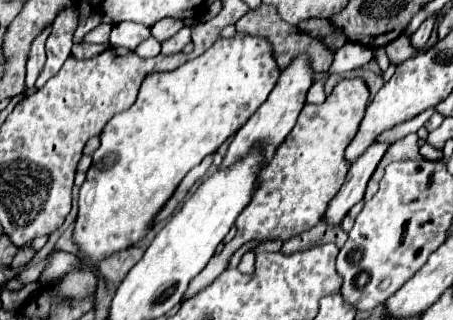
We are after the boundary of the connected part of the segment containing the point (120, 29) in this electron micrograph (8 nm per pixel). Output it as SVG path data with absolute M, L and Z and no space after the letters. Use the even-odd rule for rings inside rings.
M133 22L115 24L111 30L111 46L125 46L129 50L135 50L147 38L149 38L149 28Z

